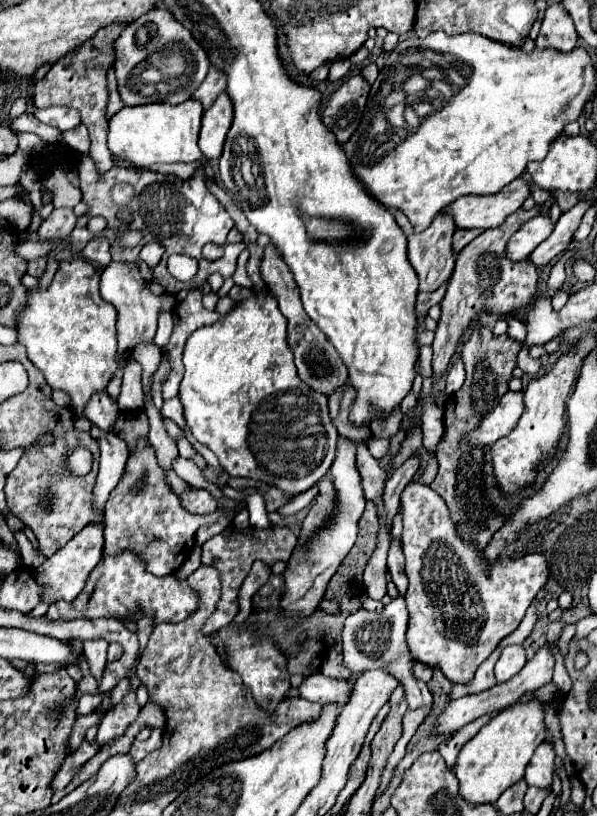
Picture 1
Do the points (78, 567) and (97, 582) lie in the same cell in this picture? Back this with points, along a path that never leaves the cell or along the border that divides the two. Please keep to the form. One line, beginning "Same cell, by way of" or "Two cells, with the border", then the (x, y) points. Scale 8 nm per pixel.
Two cells, with the border (46, 615), (49, 608), (55, 602), (73, 602), (73, 600), (76, 600), (77, 596), (82, 594), (87, 578), (89, 578), (95, 566), (104, 557)

